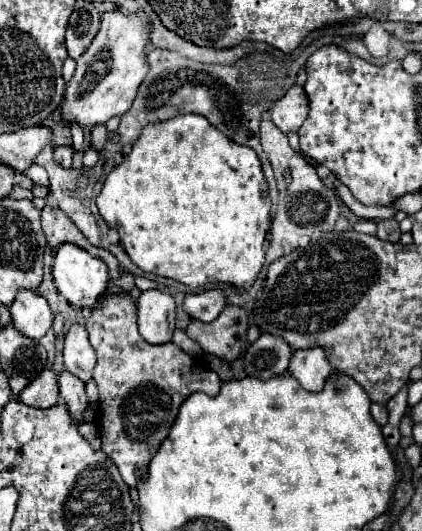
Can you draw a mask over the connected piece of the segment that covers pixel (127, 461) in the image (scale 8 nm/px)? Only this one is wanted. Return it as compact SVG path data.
M105 295L105 299L91 309L91 315L87 317L85 327L89 331L91 345L97 353L93 381L97 383L97 389L99 389L101 449L117 465L123 481L129 487L135 487L135 483L137 483L135 469L139 467L141 473L145 473L149 459L157 451L159 443L167 437L169 427L177 417L181 403L195 391L205 391L207 395L215 397L221 389L221 381L219 381L215 371L211 371L205 363L195 361L187 353L183 353L177 345L173 345L173 343L163 343L163 345L147 343L137 331L137 309L135 309L135 301L129 295Z

